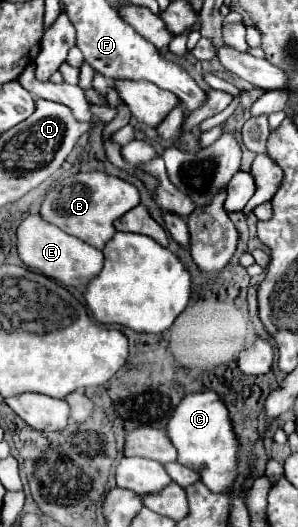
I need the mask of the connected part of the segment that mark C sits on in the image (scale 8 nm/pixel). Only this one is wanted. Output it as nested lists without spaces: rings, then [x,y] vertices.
[[[207,390],[185,394],[173,410],[165,430],[177,448],[177,462],[181,466],[195,470],[211,492],[231,492],[231,484],[237,476],[237,440],[231,430],[229,412],[215,392]]]

